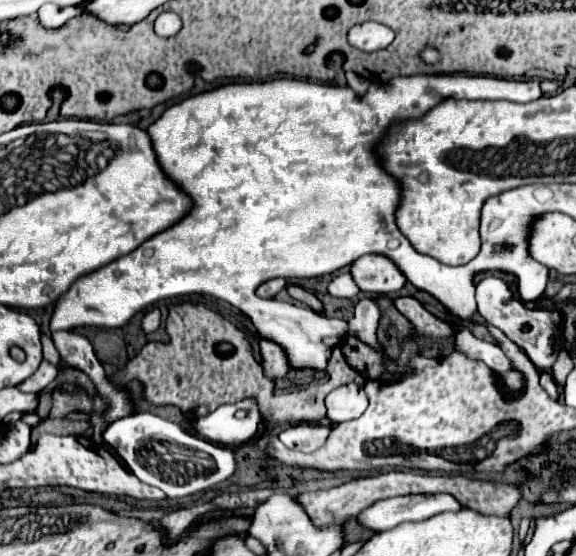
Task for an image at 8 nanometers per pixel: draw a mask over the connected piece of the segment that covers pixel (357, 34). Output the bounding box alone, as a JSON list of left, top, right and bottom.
[347,21,394,53]

